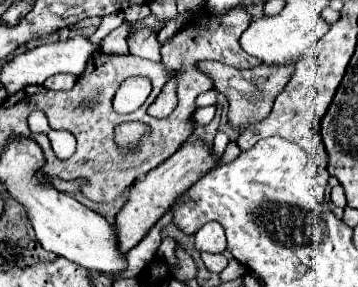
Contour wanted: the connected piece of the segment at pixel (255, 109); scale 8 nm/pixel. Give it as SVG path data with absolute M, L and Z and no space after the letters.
M292 60L292 64L278 64L278 66L262 64L252 70L238 70L232 66L224 66L220 62L202 62L200 70L206 72L214 80L214 88L228 98L230 126L236 126L242 132L248 124L252 124L256 120L264 120L264 116L270 114L270 106L272 106L274 98L282 92L284 84L292 78L294 64L296 64L296 60Z

